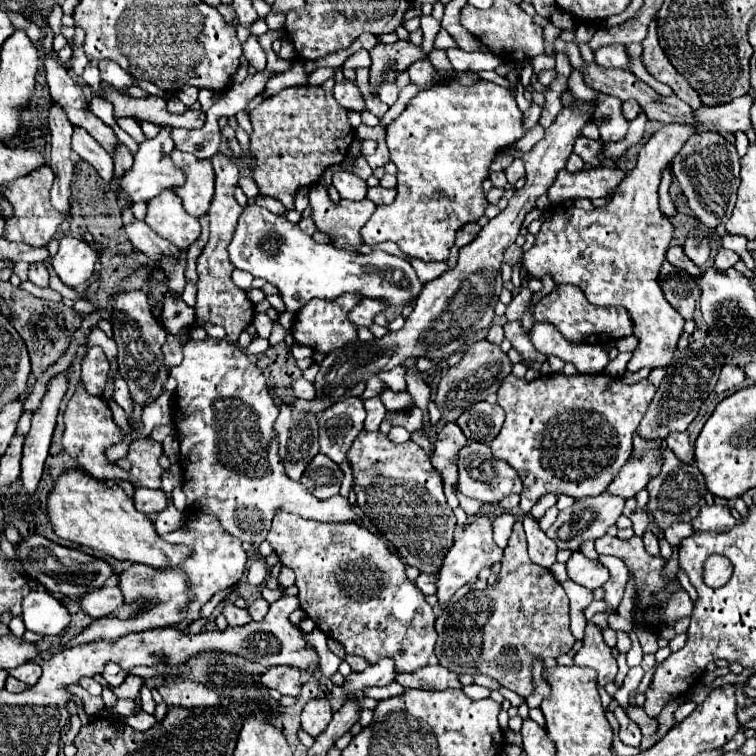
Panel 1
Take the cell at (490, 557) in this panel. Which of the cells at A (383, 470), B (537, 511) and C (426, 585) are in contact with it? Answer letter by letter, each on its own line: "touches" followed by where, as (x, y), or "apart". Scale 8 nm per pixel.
A: touches (450, 547)
B: apart
C: touches (436, 584)

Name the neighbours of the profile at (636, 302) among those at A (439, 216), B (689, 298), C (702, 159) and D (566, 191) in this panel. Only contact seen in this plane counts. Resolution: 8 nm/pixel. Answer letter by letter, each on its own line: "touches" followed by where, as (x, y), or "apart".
A: apart
B: touches (664, 295)
C: touches (686, 141)
D: touches (571, 198)

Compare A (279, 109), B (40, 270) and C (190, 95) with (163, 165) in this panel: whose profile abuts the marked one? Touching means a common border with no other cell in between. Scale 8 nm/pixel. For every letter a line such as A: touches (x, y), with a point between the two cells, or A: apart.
A: apart
B: apart
C: apart

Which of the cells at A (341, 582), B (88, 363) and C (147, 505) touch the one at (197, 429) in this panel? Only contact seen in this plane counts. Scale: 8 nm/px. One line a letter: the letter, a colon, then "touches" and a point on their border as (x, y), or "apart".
A: touches (307, 518)
B: apart
C: apart

